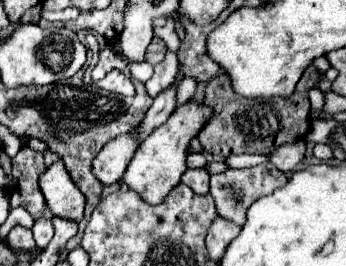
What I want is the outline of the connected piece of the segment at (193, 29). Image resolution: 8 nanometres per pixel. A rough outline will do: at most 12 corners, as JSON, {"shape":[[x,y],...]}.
{"shape":[[176,20],[182,74],[208,82],[220,66],[206,54],[208,30]]}

